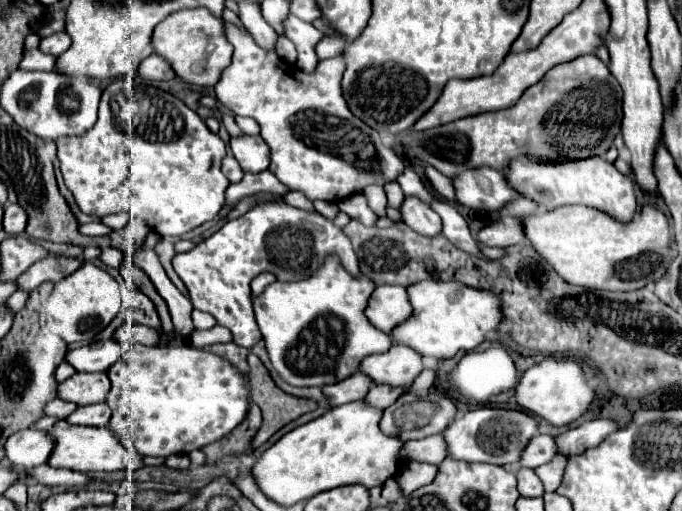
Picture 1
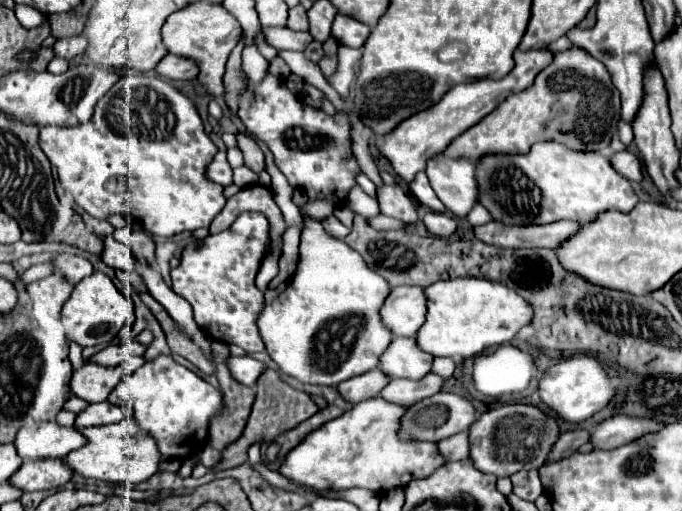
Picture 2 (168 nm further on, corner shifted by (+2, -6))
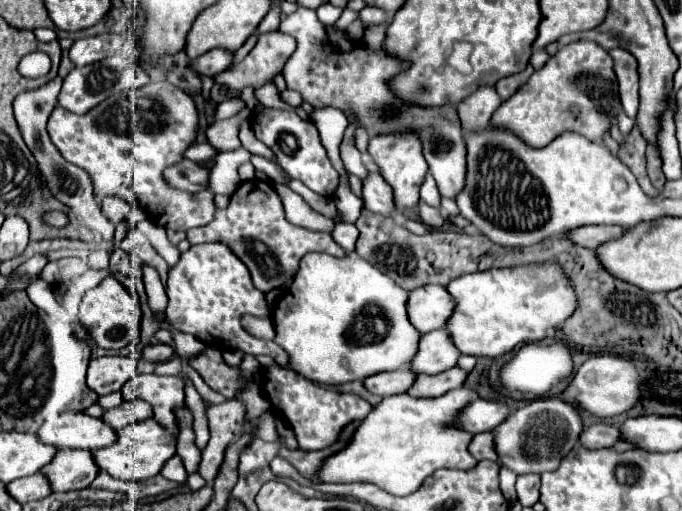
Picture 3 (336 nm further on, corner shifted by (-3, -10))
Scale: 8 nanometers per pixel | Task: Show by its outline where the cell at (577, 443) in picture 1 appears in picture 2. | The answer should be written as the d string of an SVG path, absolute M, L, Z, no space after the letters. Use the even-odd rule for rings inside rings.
M611 416L595 426L595 430L589 434L589 444L593 450L613 450L621 444L627 444L629 440L635 440L635 436L655 432L657 428L661 428L661 424L649 418Z

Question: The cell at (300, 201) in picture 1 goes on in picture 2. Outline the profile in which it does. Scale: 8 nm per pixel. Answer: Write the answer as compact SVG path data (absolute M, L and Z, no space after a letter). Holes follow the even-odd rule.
M305 216L299 258L301 260L295 276L265 292L265 306L257 316L257 328L269 356L277 362L281 372L293 376L303 384L337 386L343 380L377 368L381 352L385 352L385 348L393 340L391 332L381 324L379 318L379 308L391 290L389 284L385 284L385 280L377 272L373 272L353 248L349 248L343 240L329 236L321 222L311 216Z

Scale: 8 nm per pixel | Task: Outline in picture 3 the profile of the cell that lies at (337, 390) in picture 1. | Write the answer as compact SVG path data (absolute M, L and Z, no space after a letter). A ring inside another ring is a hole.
M402 368L402 370L394 370L394 372L378 372L374 376L368 376L364 380L364 386L372 394L394 396L394 394L408 392L408 388L410 388L410 384L414 384L414 380L416 380L416 372L410 368Z

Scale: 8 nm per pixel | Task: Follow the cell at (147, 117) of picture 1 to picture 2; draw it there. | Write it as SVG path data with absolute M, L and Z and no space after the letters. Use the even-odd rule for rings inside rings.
M123 74L115 84L113 88L97 102L95 106L95 116L89 124L81 124L77 128L43 128L41 130L41 136L39 136L39 144L43 148L43 152L47 154L47 158L51 160L51 164L57 168L57 174L59 174L59 180L61 180L61 186L65 190L69 190L75 198L75 202L85 210L89 212L93 218L109 218L113 214L131 214L133 220L137 220L149 234L153 236L165 236L165 238L171 238L175 234L181 234L185 230L197 230L197 228L209 228L209 224L213 222L213 218L223 210L227 198L223 194L225 186L213 182L207 178L207 166L211 164L213 156L217 154L217 146L213 144L213 140L205 134L203 130L203 122L193 106L193 102L183 96L179 90L175 90L167 80L159 78L159 76L141 76L141 74Z

